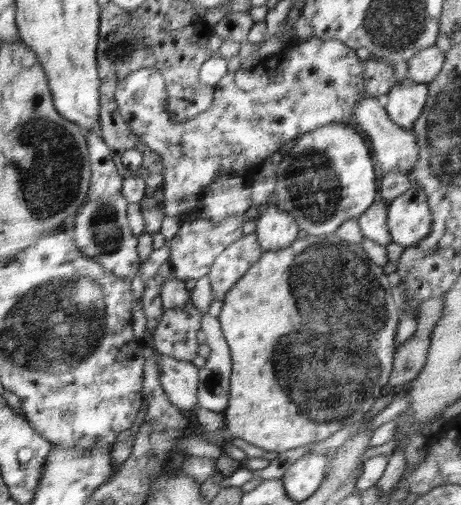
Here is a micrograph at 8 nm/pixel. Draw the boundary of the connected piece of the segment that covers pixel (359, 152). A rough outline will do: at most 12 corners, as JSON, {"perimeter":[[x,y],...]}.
{"perimeter":[[352,123],[304,133],[276,169],[277,208],[335,234],[379,200]]}

